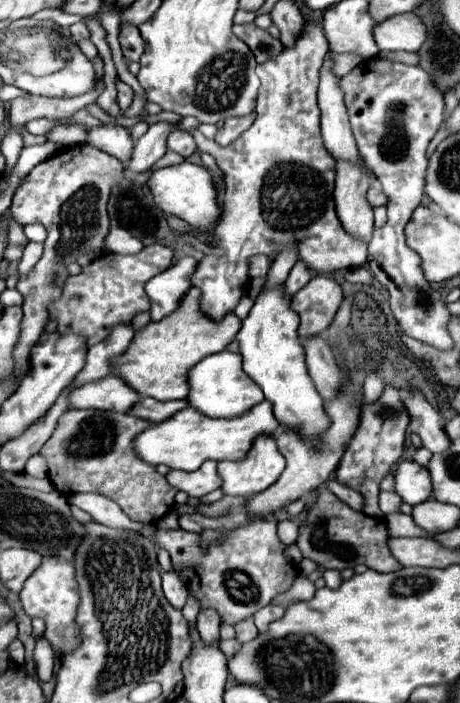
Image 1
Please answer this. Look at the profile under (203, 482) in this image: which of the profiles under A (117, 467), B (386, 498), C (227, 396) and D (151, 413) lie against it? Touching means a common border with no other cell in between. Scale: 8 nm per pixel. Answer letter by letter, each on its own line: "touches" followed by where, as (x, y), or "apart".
A: touches (169, 484)
B: apart
C: apart
D: apart

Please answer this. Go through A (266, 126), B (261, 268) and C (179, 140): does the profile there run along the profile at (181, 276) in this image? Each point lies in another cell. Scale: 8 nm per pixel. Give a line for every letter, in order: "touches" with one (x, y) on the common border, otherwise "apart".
A: touches (194, 272)
B: apart
C: apart

